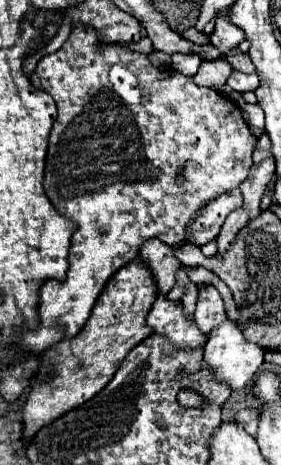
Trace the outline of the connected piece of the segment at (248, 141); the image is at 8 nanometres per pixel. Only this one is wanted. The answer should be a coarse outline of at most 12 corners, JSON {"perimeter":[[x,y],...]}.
{"perimeter":[[75,23],[45,191],[77,223],[41,285],[43,353],[105,283],[239,187],[257,137],[223,93]]}

